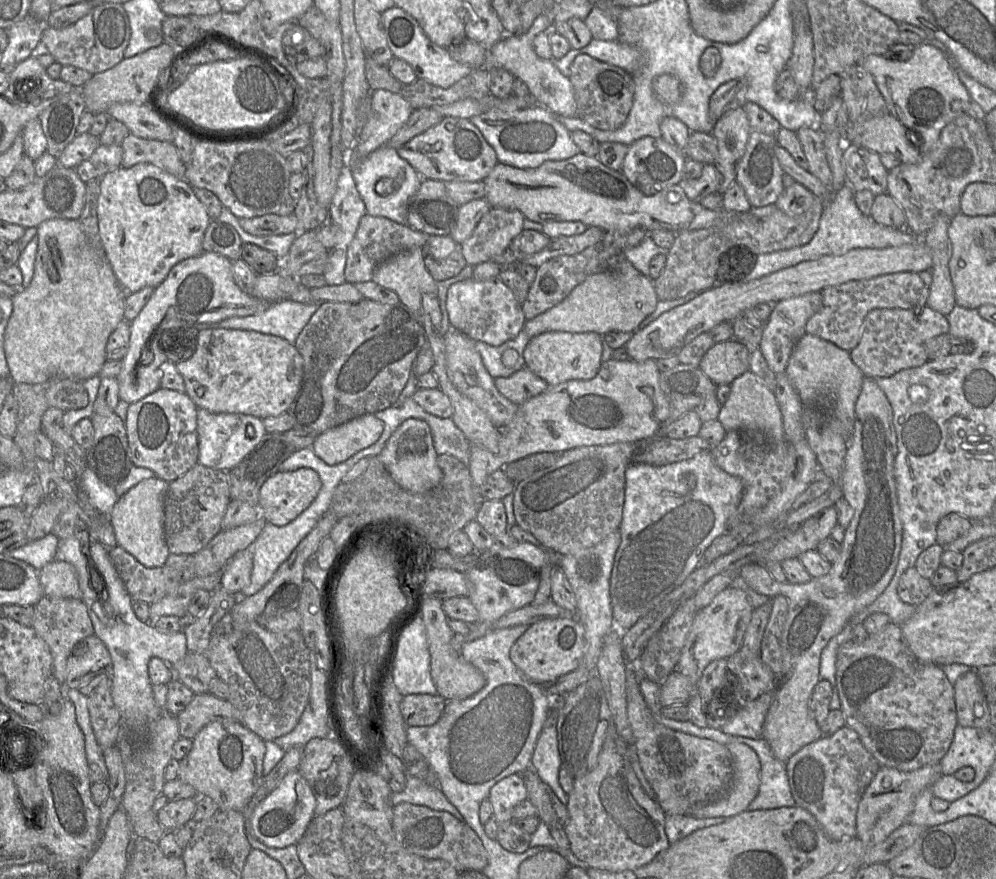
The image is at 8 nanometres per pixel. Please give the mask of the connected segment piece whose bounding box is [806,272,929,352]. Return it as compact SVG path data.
M896 272L871 279L849 281L820 291L822 307L809 318L806 332L850 352L859 343L862 324L874 309L913 309L926 306L929 287L916 272Z

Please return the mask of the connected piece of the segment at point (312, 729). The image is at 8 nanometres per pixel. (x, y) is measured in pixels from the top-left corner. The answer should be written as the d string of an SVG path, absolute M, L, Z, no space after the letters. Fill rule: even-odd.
M308 704L297 726L290 733L275 738L273 742L286 751L292 747L302 748L312 738L328 738L329 734L326 722L318 719Z

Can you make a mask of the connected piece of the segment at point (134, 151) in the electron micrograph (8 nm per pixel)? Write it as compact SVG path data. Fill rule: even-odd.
M129 133L121 144L121 167L130 168L138 163L154 164L180 180L184 179L186 165L171 142L139 138Z

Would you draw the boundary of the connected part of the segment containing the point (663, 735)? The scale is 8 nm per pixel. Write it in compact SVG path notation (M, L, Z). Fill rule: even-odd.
M641 660L626 661L627 717L641 769L654 798L666 815L690 815L698 807L711 802L729 789L733 758L725 745L676 731L657 722L640 690Z

